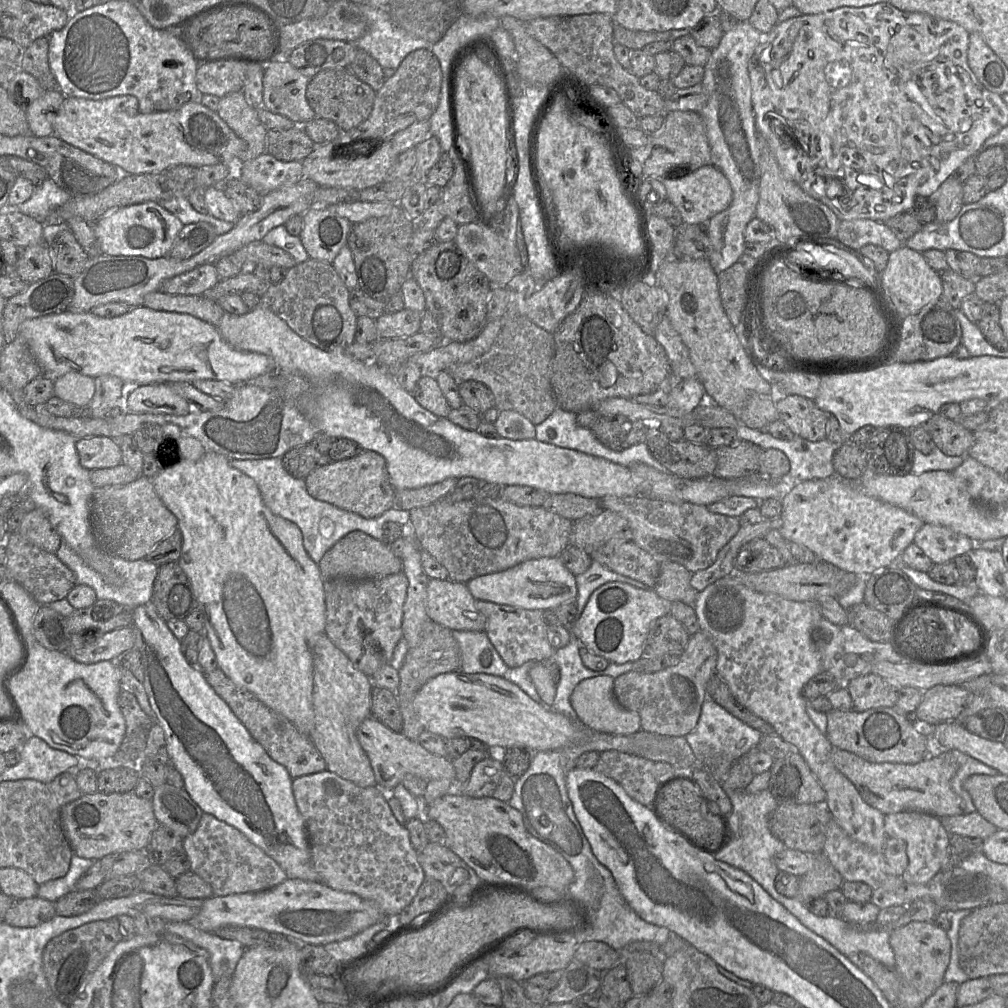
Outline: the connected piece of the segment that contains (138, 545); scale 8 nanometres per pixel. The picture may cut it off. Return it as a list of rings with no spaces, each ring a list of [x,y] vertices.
[[[139,476],[123,485],[95,488],[91,501],[91,523],[100,547],[127,560],[144,559],[161,541],[178,531],[175,515],[155,492],[151,479]]]

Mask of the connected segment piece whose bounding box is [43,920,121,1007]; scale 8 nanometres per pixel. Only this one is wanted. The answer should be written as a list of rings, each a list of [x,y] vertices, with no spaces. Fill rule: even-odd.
[[[107,920],[88,922],[50,940],[43,951],[43,969],[55,997],[67,1007],[70,1006],[93,972],[120,941],[120,934]]]

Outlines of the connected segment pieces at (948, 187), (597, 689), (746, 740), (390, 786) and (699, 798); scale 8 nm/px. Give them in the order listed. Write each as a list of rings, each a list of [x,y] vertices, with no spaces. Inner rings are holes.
[[[949,177],[928,199],[936,208],[935,221],[938,223],[950,222],[964,205],[963,183],[955,177]]]
[[[599,675],[581,681],[571,694],[570,701],[578,723],[589,732],[630,735],[641,730],[639,715],[621,707],[613,695],[614,679],[608,675]]]
[[[706,694],[697,725],[685,738],[697,759],[698,765],[705,766],[710,770],[715,766],[717,756],[729,759],[733,763],[756,749],[762,736],[763,734],[730,714],[717,704],[710,695]]]
[[[372,715],[359,725],[356,732],[357,739],[367,754],[375,776],[375,787],[380,790],[392,791],[401,784],[408,775],[414,775],[423,780],[450,780],[455,782],[456,775],[451,760],[437,756],[416,741],[412,741],[390,730]]]
[[[679,775],[661,785],[653,809],[666,825],[673,825],[707,853],[714,854],[720,849],[723,841],[721,818],[710,811],[708,800],[703,796],[695,781],[688,775]]]

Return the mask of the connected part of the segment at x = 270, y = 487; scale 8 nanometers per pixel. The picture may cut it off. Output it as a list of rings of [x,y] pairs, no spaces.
[[[279,457],[259,460],[230,460],[230,464],[256,482],[265,505],[274,514],[298,526],[302,533],[303,546],[309,557],[317,564],[327,550],[352,531],[362,531],[382,541],[383,525],[386,522],[395,522],[403,526],[403,536],[411,540],[411,543],[414,543],[416,550],[421,551],[419,543],[414,537],[414,530],[408,511],[391,508],[375,518],[364,518],[356,513],[317,500],[308,493],[305,480],[294,478],[290,475]]]

